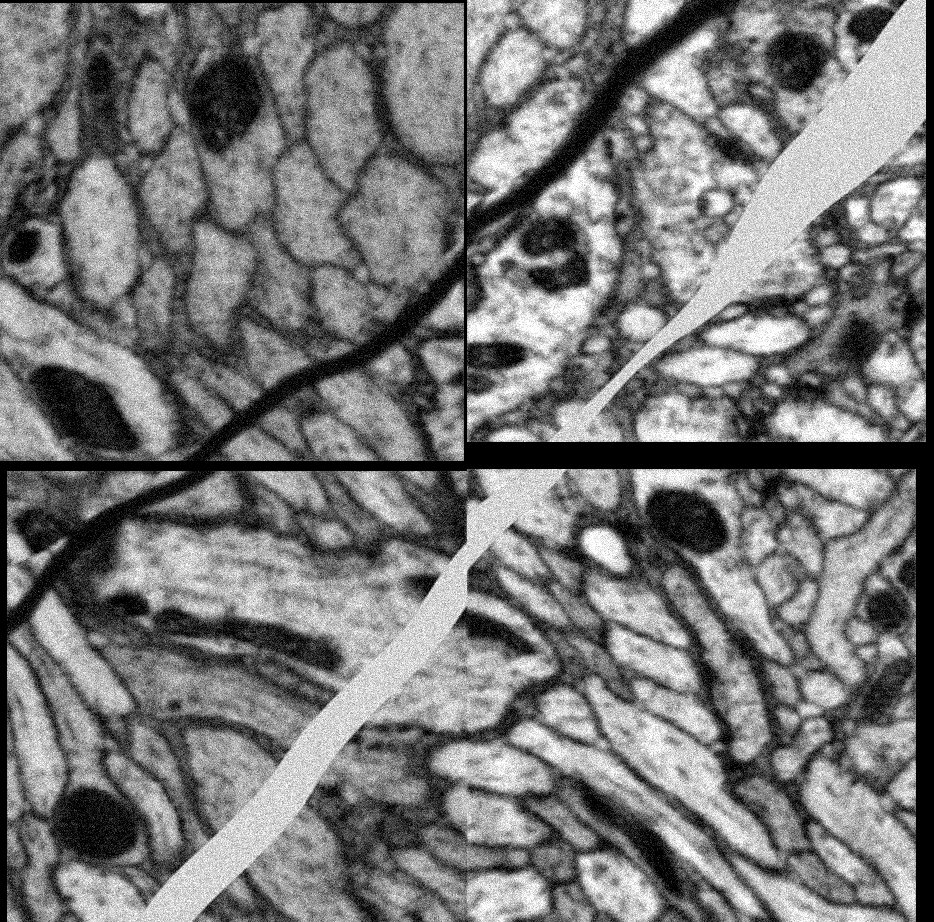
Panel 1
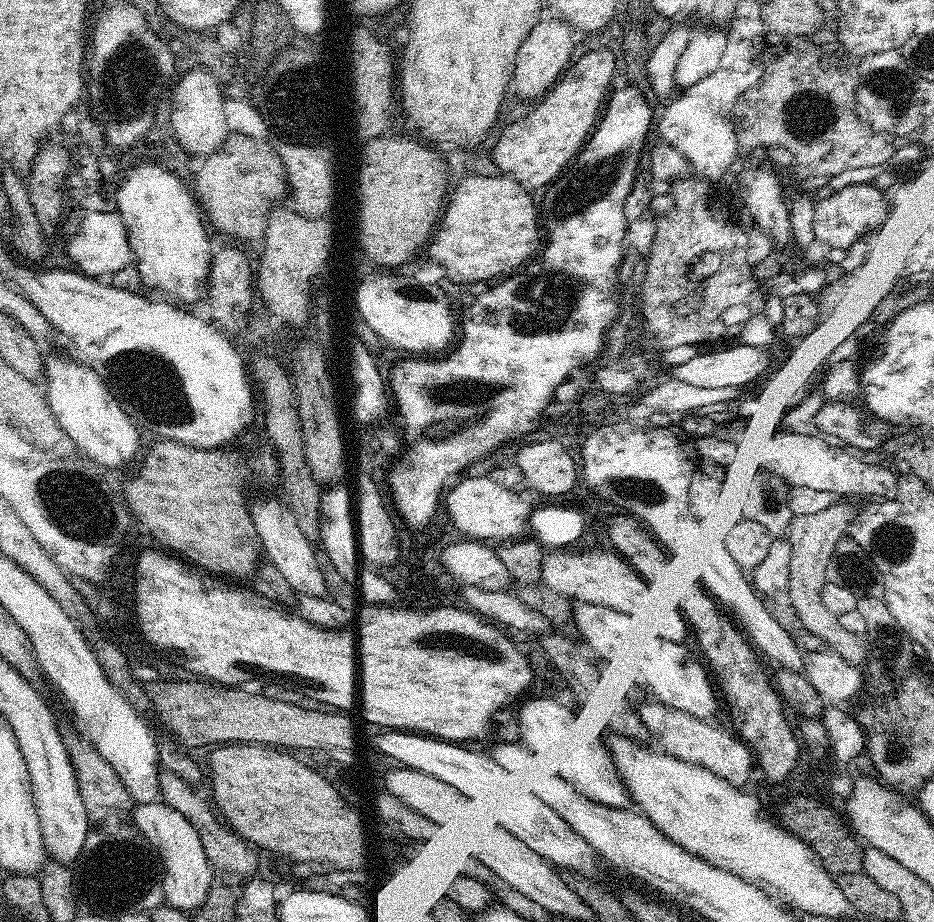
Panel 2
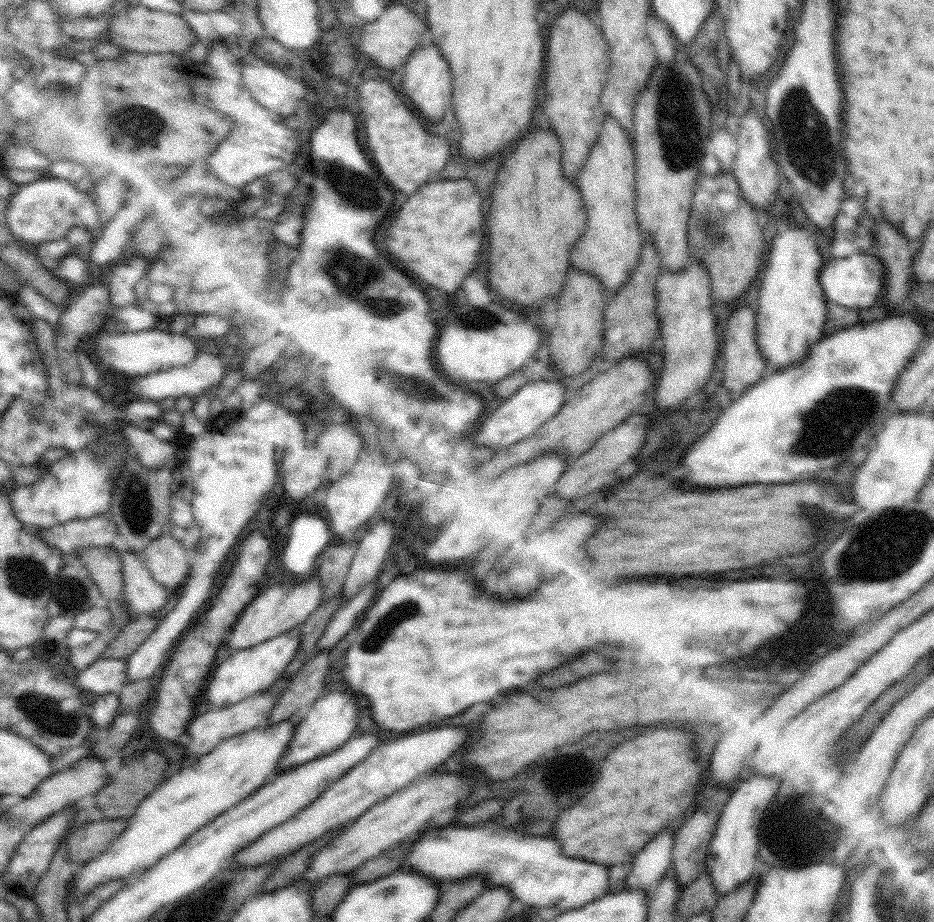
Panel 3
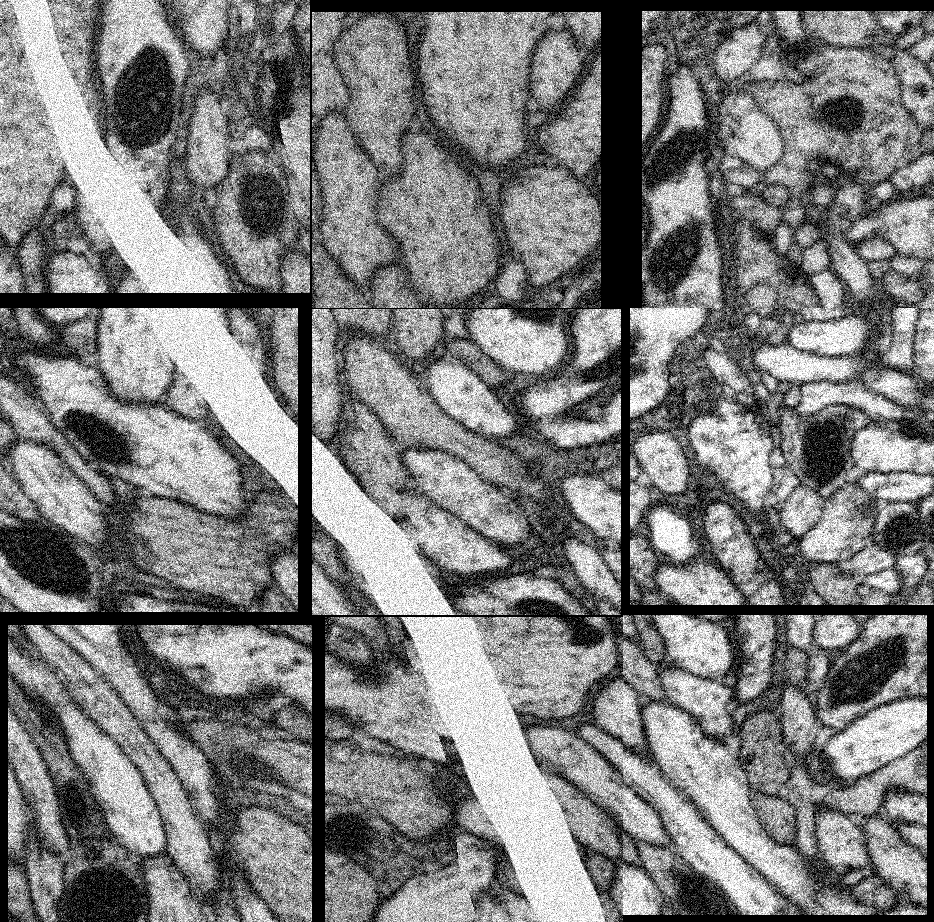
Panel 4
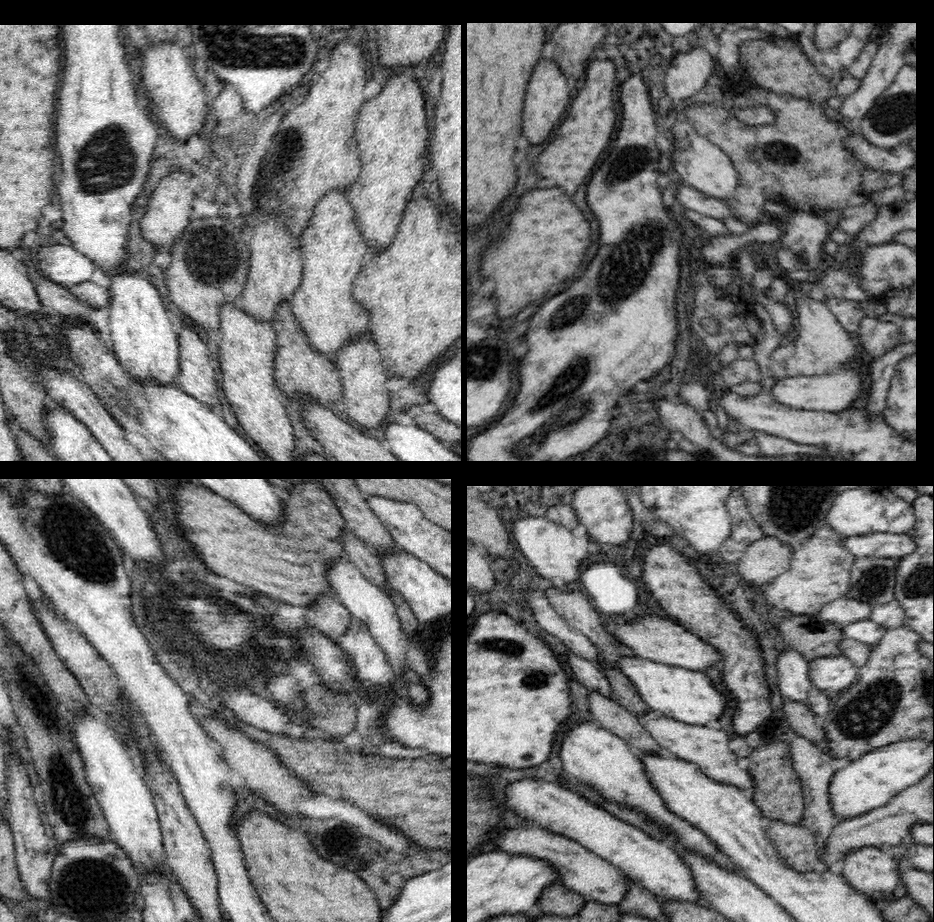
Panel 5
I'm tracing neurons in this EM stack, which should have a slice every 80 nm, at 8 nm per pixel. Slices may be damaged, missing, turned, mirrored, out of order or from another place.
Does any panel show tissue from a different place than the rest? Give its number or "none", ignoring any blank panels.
none

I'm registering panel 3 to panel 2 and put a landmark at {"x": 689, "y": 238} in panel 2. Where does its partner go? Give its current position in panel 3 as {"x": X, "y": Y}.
{"x": 241, "y": 236}

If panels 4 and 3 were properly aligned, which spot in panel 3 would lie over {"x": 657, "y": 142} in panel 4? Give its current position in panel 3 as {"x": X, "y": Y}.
{"x": 359, "y": 165}

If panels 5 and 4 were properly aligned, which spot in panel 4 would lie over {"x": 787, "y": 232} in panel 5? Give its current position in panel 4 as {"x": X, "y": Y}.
{"x": 834, "y": 193}

